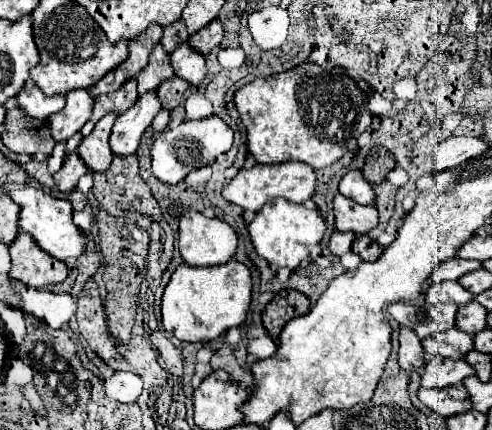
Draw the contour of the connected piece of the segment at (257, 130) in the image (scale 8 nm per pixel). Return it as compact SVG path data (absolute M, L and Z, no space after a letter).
M306 61L290 71L256 79L236 91L234 103L248 129L248 151L264 165L304 161L314 169L328 167L346 151L356 151L356 139L372 123L362 89L330 61L324 65Z

